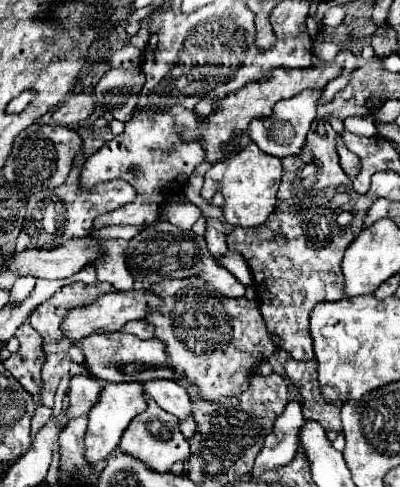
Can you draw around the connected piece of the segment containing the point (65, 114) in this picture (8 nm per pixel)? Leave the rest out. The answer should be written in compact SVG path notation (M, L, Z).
M76 93L68 97L68 101L58 105L58 109L54 111L54 121L58 125L76 125L86 121L92 113L94 113L92 97L86 93Z

